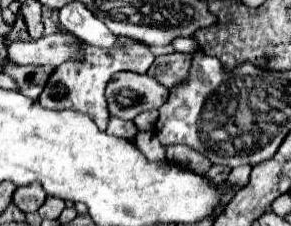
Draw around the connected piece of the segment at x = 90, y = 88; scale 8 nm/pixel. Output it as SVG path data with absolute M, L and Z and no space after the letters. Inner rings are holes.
M119 38L127 48L91 48L83 46L85 60L83 62L67 62L61 64L49 78L45 90L39 96L39 104L47 110L77 110L81 114L87 114L93 118L93 122L99 126L99 130L107 130L109 124L109 110L105 100L105 86L109 84L111 76L117 72L137 72L145 74L149 70L149 64L153 62L153 54L149 46L133 42L129 38Z

